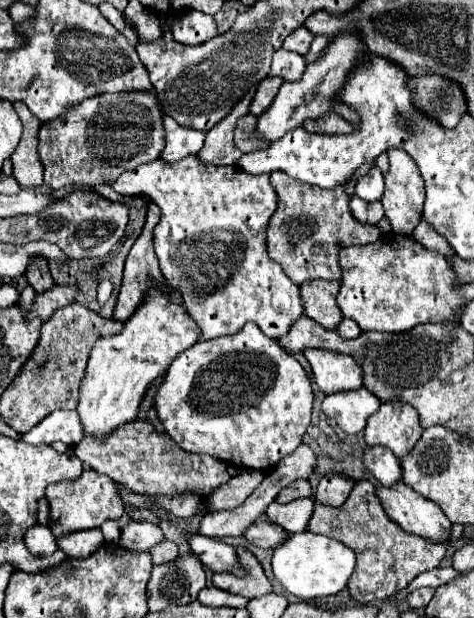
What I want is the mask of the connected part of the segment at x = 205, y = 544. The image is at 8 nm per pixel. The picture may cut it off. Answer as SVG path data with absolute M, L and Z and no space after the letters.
M190 533L186 541L188 541L190 551L196 553L198 559L214 573L228 571L228 573L242 575L242 567L238 563L238 557L232 545L220 539L208 539L206 535L200 535L200 533Z

